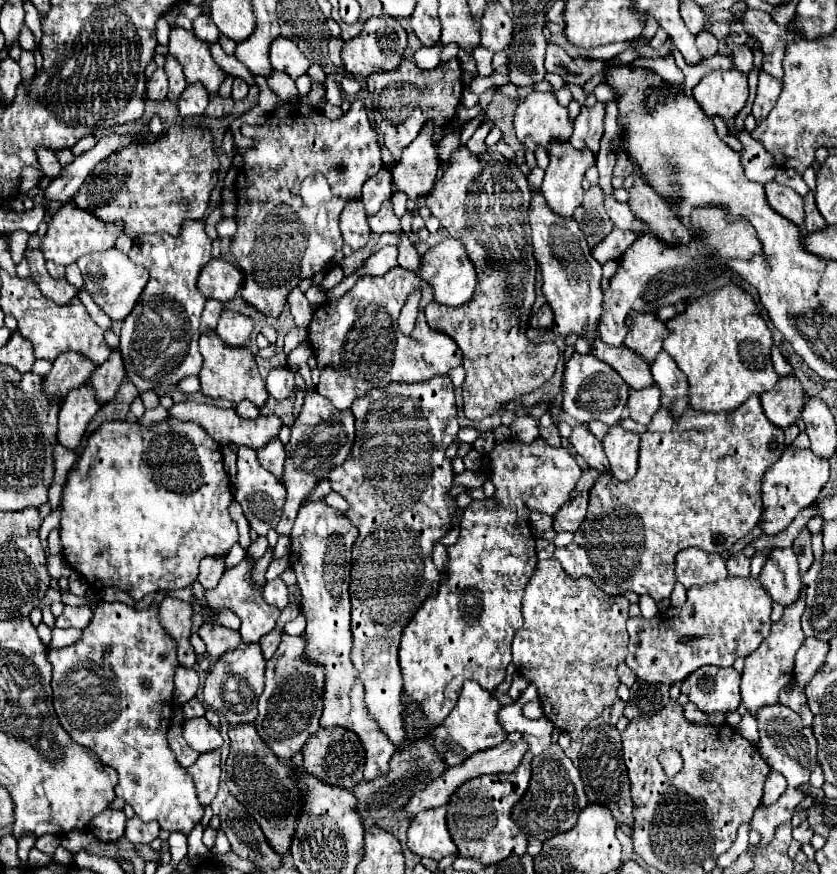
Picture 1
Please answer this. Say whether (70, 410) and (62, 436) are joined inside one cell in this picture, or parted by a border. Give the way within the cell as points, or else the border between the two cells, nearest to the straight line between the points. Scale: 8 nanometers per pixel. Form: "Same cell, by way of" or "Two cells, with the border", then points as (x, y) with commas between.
Same cell, by way of (73, 423)

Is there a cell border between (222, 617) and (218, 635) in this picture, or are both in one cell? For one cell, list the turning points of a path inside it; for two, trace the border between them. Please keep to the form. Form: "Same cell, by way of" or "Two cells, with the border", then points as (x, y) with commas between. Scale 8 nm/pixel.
Two cells, with the border (217, 623), (221, 624), (221, 626), (226, 626), (231, 630), (239, 631)

